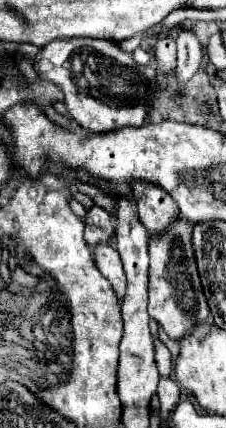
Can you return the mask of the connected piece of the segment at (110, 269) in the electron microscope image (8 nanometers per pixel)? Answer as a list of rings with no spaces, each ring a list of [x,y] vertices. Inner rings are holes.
[[[111,242],[97,246],[95,264],[97,264],[99,272],[111,282],[111,286],[119,298],[119,304],[121,304],[121,298],[125,296],[125,272],[121,270],[121,258],[119,258],[117,250],[111,246]]]

